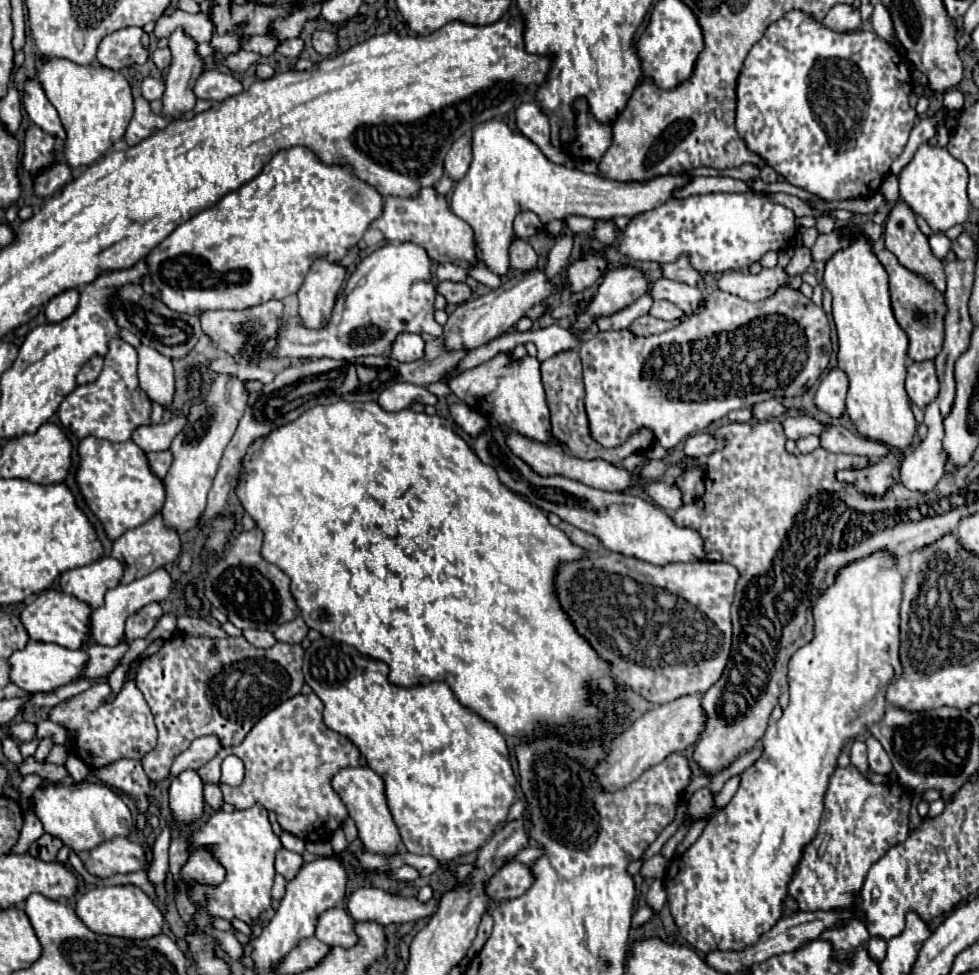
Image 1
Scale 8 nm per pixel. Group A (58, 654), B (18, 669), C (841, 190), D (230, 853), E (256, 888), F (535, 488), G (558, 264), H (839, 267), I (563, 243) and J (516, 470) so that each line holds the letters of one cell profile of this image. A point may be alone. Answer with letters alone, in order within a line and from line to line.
A B
C
D E
F J
G I
H

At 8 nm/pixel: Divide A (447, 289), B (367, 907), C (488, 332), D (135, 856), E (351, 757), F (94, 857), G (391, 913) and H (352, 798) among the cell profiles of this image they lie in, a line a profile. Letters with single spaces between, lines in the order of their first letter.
A
B G
C
D F
E
H

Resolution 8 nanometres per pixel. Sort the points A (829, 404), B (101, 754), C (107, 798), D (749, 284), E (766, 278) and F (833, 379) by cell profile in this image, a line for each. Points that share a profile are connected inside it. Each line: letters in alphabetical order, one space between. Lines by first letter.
A F
B
C
D E

